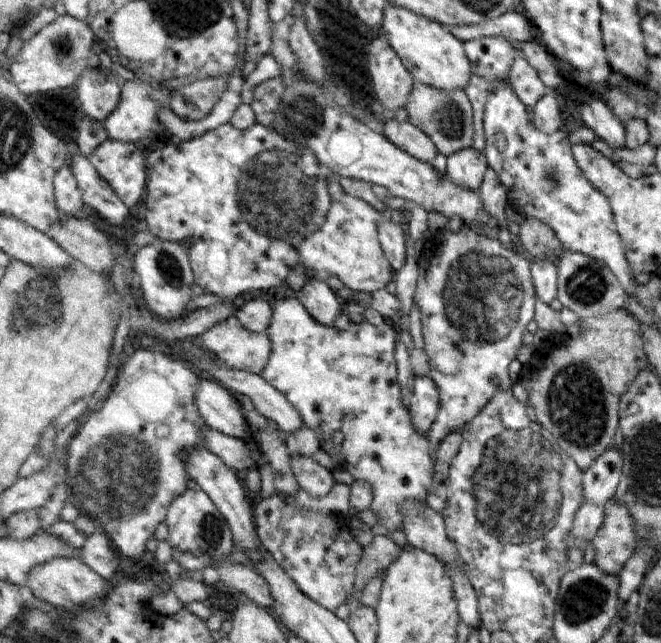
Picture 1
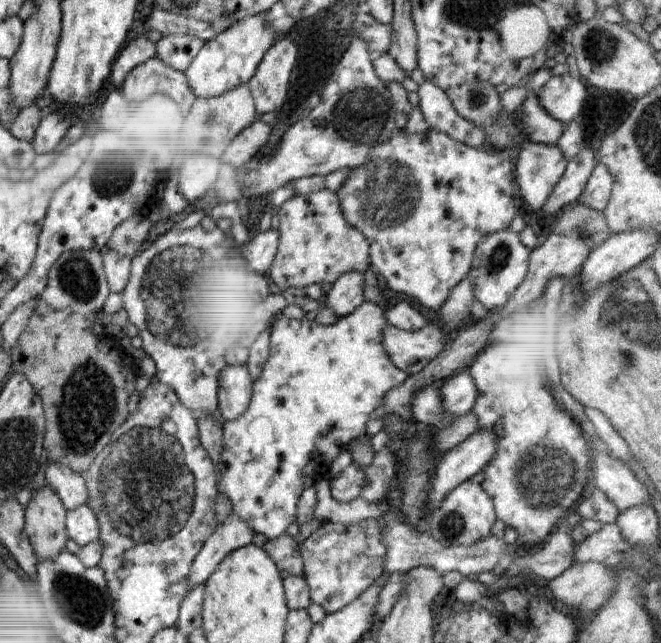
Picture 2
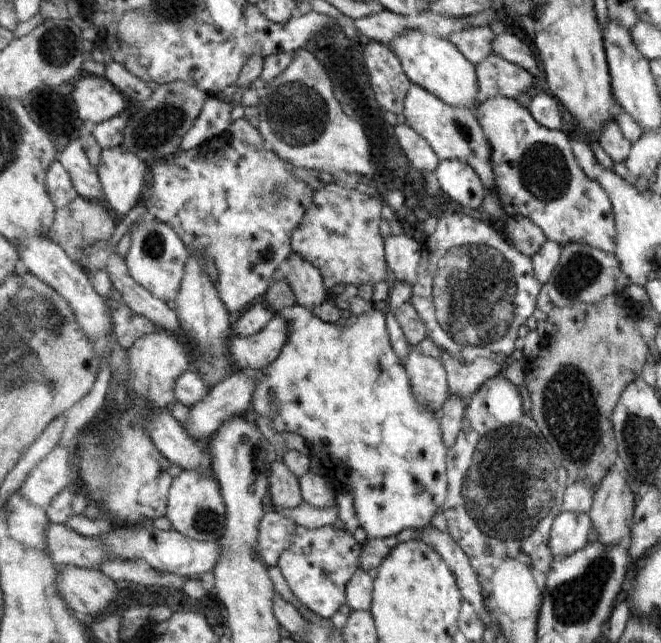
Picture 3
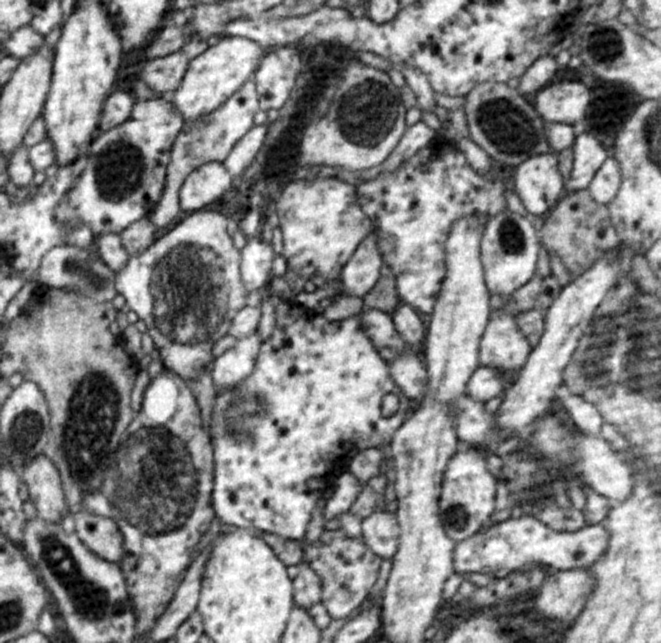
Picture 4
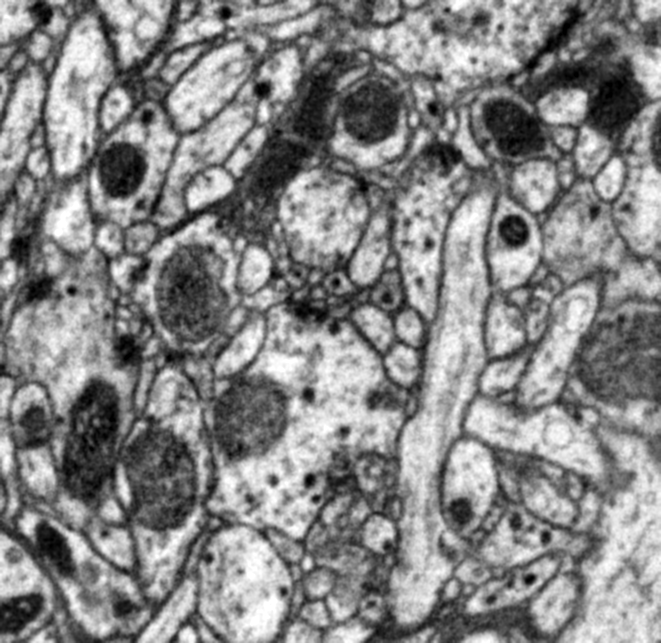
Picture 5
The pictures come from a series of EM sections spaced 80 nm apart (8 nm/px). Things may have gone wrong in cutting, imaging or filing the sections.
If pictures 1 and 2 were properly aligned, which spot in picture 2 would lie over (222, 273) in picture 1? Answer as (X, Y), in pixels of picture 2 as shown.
(438, 273)

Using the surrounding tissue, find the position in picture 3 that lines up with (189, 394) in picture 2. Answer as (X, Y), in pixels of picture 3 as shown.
(471, 394)

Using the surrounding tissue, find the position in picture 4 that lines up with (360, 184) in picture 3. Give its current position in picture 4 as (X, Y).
(300, 184)

